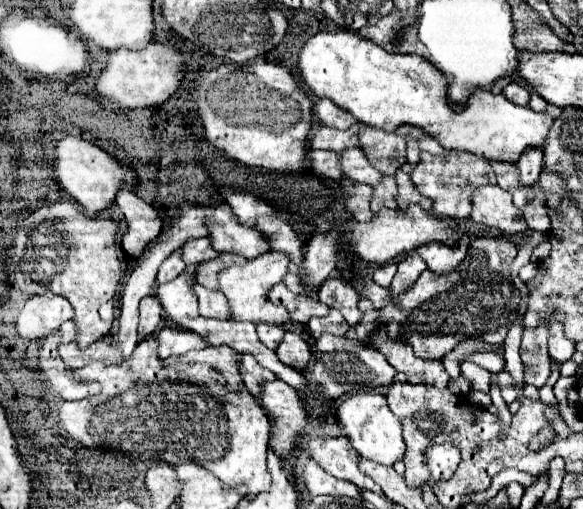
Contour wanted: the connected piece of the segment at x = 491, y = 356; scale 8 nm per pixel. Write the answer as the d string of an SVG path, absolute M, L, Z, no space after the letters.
M488 350L484 354L470 354L466 356L466 360L474 360L478 366L486 368L491 373L497 373L504 369L505 360L502 354L498 354L496 350Z

